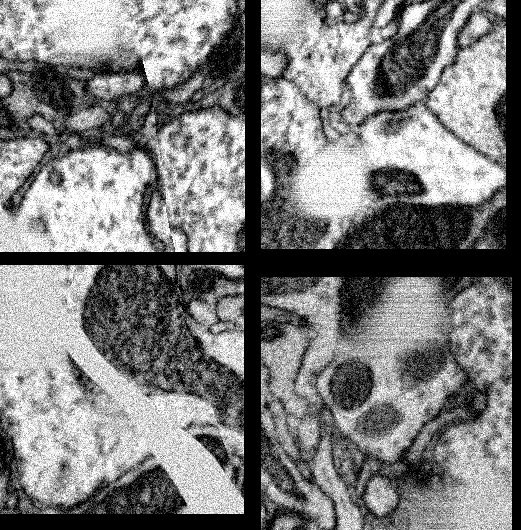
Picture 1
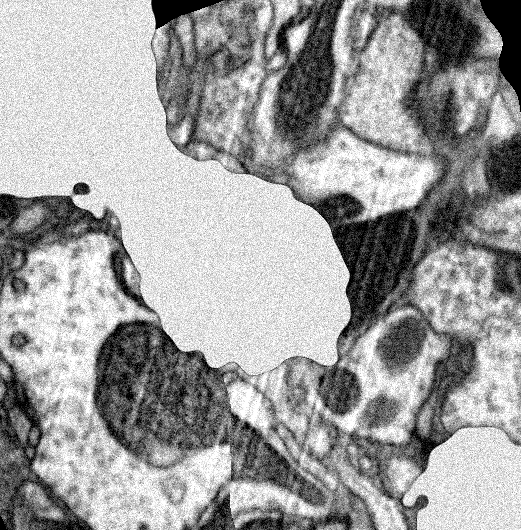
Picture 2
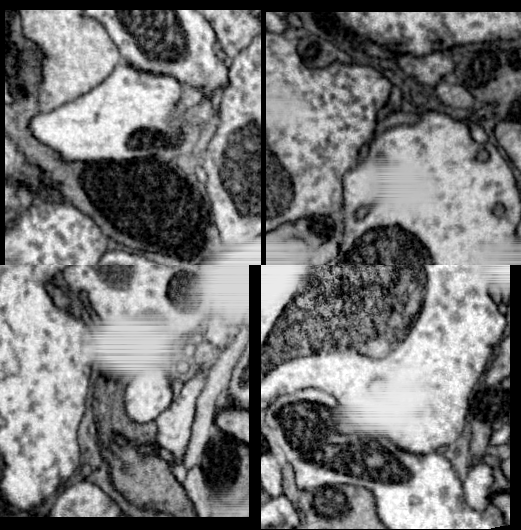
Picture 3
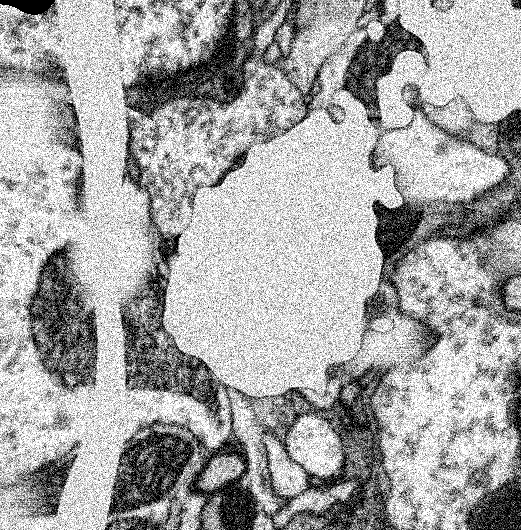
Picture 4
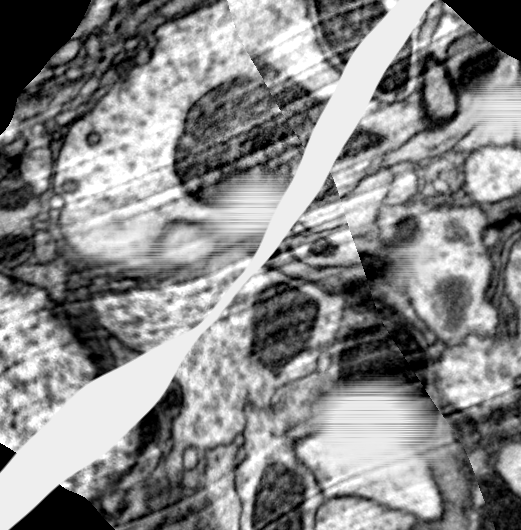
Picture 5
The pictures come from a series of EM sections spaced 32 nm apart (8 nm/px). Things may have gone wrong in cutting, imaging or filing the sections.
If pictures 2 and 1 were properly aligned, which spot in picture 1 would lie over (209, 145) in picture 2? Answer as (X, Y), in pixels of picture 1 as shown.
(296, 86)

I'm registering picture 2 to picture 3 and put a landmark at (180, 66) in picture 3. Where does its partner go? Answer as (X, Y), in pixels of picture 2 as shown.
(287, 149)

